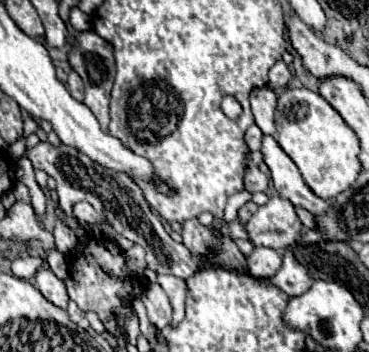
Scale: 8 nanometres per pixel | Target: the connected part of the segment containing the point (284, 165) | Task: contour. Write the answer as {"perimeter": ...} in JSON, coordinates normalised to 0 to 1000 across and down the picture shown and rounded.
{"perimeter":[[[715,384],[705,429],[715,435],[715,463],[732,474],[732,497],[759,560],[791,571],[802,588],[835,594],[856,616],[894,605],[894,577],[862,565],[862,554],[829,531],[829,514],[818,509],[808,474],[797,474],[797,457],[764,429],[764,418],[753,418],[743,389]]]}

